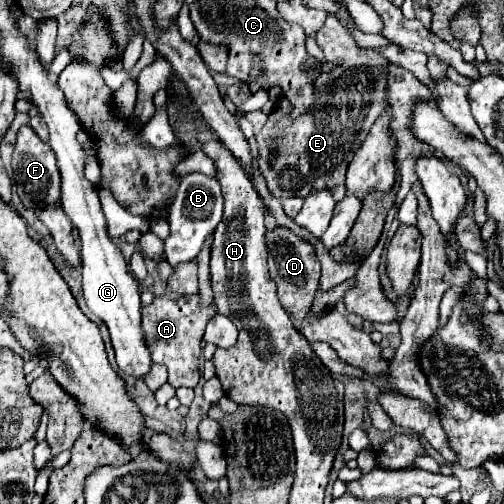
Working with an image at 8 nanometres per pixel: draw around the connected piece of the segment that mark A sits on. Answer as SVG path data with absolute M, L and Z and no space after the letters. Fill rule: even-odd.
M156 296L152 304L142 308L142 330L146 336L146 346L152 354L152 362L164 364L170 374L170 386L194 388L200 380L200 342L204 336L204 326L214 316L214 304L208 308L200 308L200 296L184 296L176 300L164 300L164 296Z

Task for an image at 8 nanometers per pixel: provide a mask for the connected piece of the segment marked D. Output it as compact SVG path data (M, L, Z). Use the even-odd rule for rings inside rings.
M274 228L266 234L268 242L268 264L270 264L270 278L276 280L278 286L278 298L282 306L288 310L290 318L294 322L300 322L300 318L310 310L314 296L320 288L320 262L314 254L314 248L290 234L286 228Z

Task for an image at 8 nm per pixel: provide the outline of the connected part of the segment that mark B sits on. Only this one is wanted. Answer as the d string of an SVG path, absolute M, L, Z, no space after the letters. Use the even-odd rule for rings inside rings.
M190 172L182 176L168 216L170 236L164 240L164 260L170 266L176 266L180 262L190 262L198 256L206 236L214 232L214 228L222 218L222 208L224 208L222 204L224 204L224 198L216 178L210 178L200 172Z

